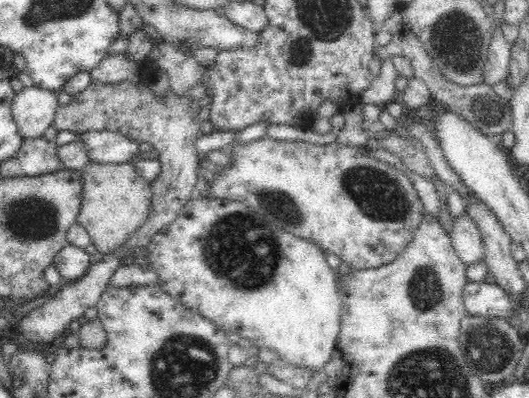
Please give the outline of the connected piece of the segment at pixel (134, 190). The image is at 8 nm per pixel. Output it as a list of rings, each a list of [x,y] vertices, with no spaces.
[[[132,162],[119,164],[86,164],[83,167],[82,205],[77,223],[86,228],[90,244],[96,249],[96,258],[118,249],[134,232],[137,232],[151,212],[151,182],[138,174]]]

